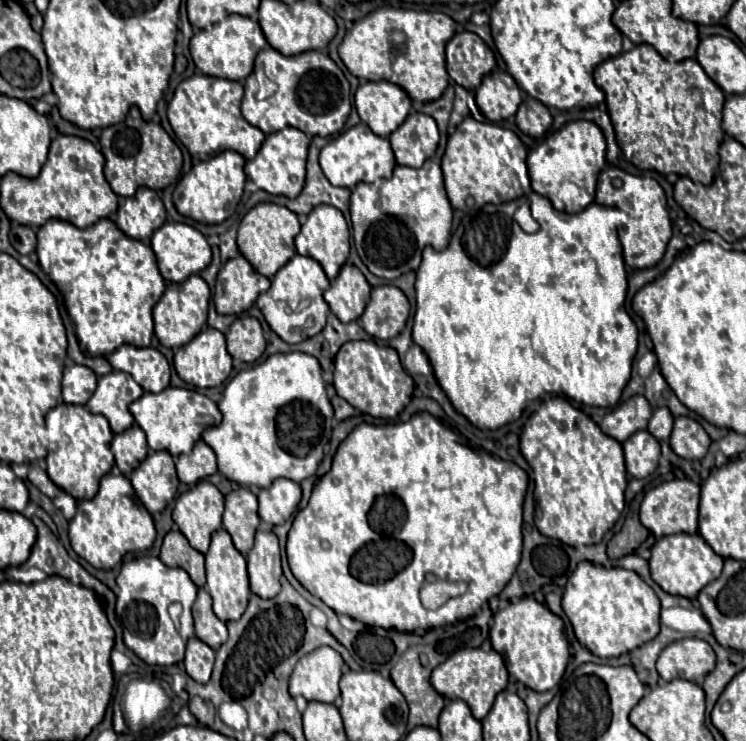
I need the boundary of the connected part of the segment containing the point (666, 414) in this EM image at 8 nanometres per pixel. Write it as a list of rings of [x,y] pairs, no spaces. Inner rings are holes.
[[[658,408],[658,410],[654,410],[654,414],[648,422],[648,432],[658,440],[668,440],[672,426],[674,426],[674,416],[670,414],[670,410]]]

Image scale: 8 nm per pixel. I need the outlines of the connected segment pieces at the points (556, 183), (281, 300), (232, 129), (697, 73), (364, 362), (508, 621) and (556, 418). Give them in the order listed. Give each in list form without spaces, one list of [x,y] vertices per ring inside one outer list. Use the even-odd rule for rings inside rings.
[[[576,120],[550,134],[526,158],[530,184],[534,192],[548,198],[552,206],[566,214],[582,212],[594,202],[596,178],[606,166],[606,140],[602,130],[588,120]]]
[[[296,254],[286,266],[282,266],[276,276],[270,280],[270,288],[268,292],[260,294],[256,300],[256,306],[262,310],[264,320],[268,322],[268,326],[288,344],[298,344],[306,338],[316,336],[324,326],[326,326],[326,316],[328,316],[328,304],[324,302],[322,294],[328,290],[330,282],[322,270],[322,266],[310,258],[310,256],[300,256]],[[302,300],[308,300],[308,308],[304,308],[302,312],[298,312],[298,304]],[[288,308],[292,310],[288,314]]]
[[[204,74],[190,76],[178,84],[174,98],[168,104],[168,120],[178,140],[194,158],[210,160],[224,150],[234,150],[246,160],[252,160],[256,156],[264,142],[264,132],[248,124],[240,114],[242,96],[244,88],[240,82],[212,78]]]
[[[640,44],[634,46],[630,52],[624,52],[616,58],[602,62],[594,72],[594,82],[606,94],[606,106],[616,130],[616,142],[624,152],[626,160],[630,160],[640,170],[656,170],[664,176],[680,174],[708,186],[712,184],[714,172],[720,162],[718,148],[724,138],[720,124],[722,124],[722,108],[726,96],[706,76],[706,72],[700,68],[700,64],[696,64],[696,60],[684,60],[680,62],[680,68],[688,78],[686,82],[682,78],[680,80],[676,80],[674,76],[670,78],[668,62],[652,46]]]
[[[360,340],[360,342],[346,342],[338,350],[338,354],[334,358],[334,388],[340,398],[344,398],[350,406],[354,406],[356,410],[360,410],[364,414],[370,414],[374,418],[396,418],[408,406],[412,392],[414,392],[414,382],[404,372],[398,352],[394,348],[384,348],[384,346],[378,346],[376,342]]]
[[[532,596],[514,600],[508,608],[494,614],[490,642],[492,648],[504,658],[508,672],[534,692],[546,692],[554,688],[564,676],[570,658],[564,636],[564,622],[556,614],[548,612],[548,608],[536,602]]]
[[[546,398],[522,428],[520,452],[534,472],[540,534],[568,546],[598,544],[620,516],[614,500],[624,500],[628,482],[620,442],[606,436],[568,400]]]

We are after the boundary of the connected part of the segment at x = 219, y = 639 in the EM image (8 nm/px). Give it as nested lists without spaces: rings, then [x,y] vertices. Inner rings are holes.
[[[204,588],[198,590],[198,598],[192,608],[194,614],[194,626],[196,626],[196,636],[206,642],[212,650],[218,650],[226,640],[228,640],[228,630],[222,620],[216,618],[212,612],[212,598]]]

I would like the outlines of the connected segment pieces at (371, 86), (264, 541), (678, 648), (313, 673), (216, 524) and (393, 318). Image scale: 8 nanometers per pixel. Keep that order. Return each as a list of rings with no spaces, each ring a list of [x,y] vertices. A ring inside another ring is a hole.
[[[362,82],[354,94],[358,116],[368,128],[388,138],[408,116],[412,100],[408,94],[390,82]]]
[[[256,532],[254,548],[248,554],[250,592],[268,600],[280,592],[280,546],[272,532]]]
[[[684,638],[672,642],[660,652],[656,662],[658,674],[662,680],[670,682],[674,678],[684,678],[696,684],[702,684],[706,674],[716,666],[716,656],[708,642],[698,638]]]
[[[320,646],[314,652],[302,656],[290,674],[290,696],[304,696],[308,702],[336,702],[340,696],[338,680],[342,676],[342,666],[344,660],[340,654],[328,646]]]
[[[202,480],[178,496],[172,520],[178,524],[190,546],[204,554],[208,550],[210,536],[222,528],[222,512],[224,496],[214,484]]]
[[[376,286],[372,288],[370,302],[362,314],[362,328],[380,340],[390,340],[398,336],[410,316],[410,304],[404,292],[396,286]]]

